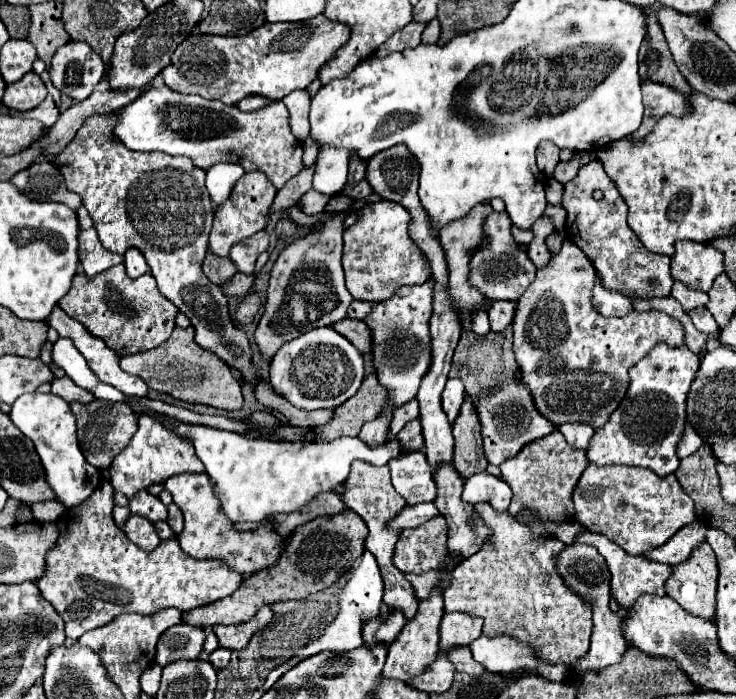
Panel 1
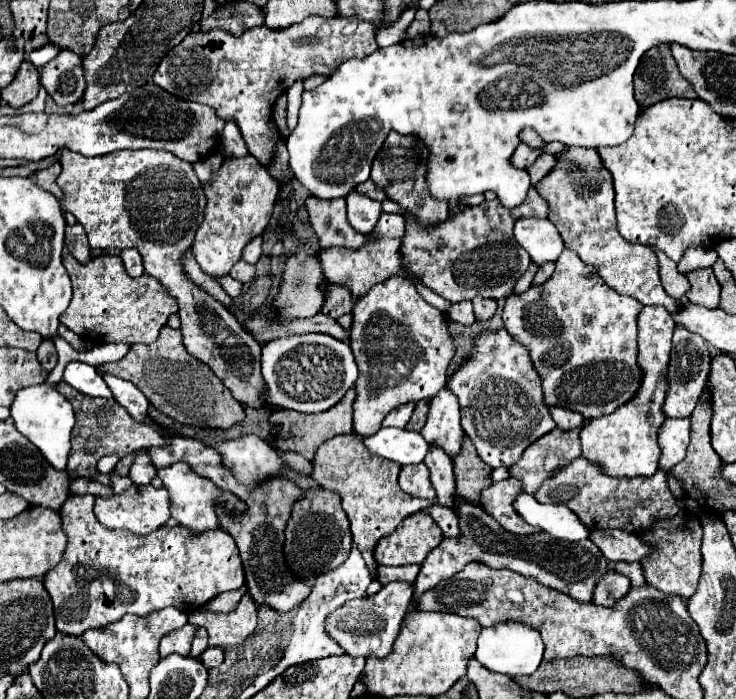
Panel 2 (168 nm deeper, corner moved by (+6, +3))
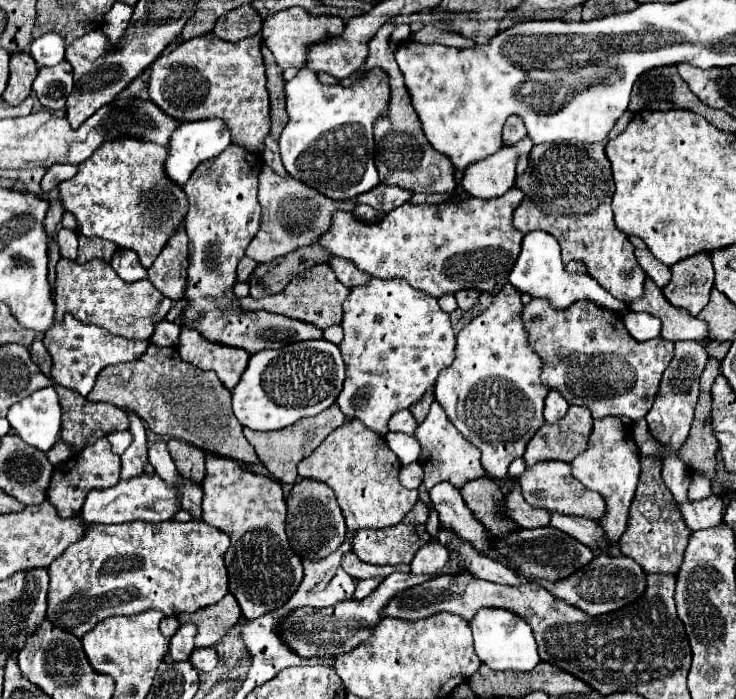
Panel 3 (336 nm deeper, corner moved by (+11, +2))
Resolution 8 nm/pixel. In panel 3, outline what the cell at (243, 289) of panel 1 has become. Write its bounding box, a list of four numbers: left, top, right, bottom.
[238,256,258,282]

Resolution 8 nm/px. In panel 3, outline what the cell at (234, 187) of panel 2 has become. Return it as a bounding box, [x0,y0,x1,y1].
[182,144,322,354]

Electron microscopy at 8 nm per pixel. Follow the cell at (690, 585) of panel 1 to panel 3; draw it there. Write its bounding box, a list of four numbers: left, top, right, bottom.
[618,456,690,574]

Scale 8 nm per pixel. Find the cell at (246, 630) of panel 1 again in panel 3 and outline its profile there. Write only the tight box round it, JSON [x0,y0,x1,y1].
[178,594,242,648]

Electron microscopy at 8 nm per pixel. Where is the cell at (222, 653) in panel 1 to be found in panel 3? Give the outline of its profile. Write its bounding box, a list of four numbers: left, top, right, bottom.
[190,648,218,672]

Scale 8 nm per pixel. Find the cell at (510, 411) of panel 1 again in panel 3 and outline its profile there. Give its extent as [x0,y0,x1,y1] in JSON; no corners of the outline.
[436,286,550,480]

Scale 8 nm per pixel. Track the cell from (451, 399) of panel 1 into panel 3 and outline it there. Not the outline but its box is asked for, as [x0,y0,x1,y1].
[414,402,488,490]

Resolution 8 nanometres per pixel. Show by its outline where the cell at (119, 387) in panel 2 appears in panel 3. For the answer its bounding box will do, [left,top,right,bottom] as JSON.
[120,412,148,480]

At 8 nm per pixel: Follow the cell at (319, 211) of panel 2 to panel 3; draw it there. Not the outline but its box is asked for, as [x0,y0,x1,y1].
[320,188,522,298]

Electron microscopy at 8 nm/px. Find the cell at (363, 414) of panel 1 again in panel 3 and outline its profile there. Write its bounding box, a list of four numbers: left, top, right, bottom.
[244,404,346,484]

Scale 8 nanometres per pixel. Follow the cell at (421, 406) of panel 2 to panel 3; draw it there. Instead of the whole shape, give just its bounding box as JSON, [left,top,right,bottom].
[410,388,434,422]

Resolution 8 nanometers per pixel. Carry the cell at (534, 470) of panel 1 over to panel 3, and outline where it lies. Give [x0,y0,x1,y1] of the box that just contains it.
[524,406,594,466]

